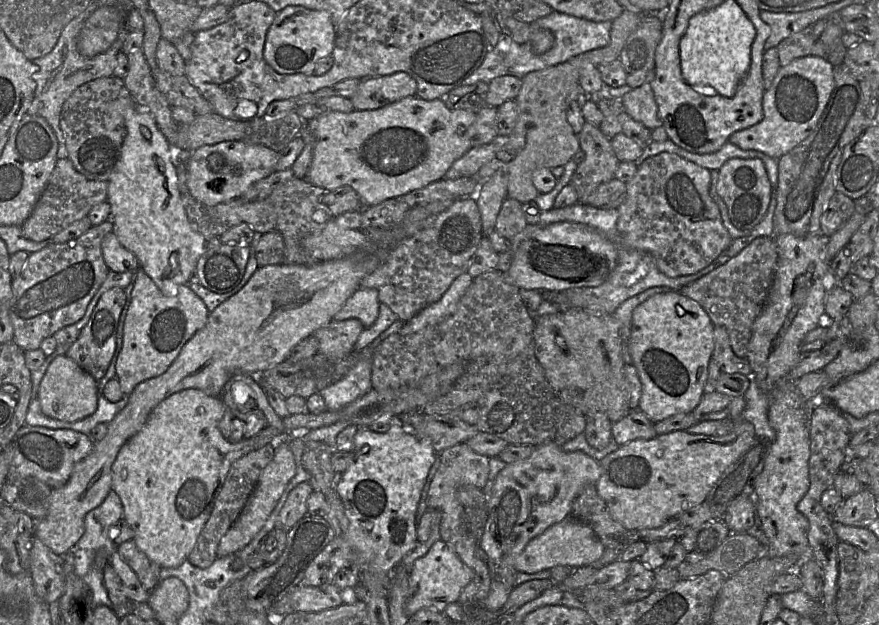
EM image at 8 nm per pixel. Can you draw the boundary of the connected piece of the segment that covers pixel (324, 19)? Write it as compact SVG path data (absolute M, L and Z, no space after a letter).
M287 6L276 14L264 44L264 60L280 74L313 75L317 63L331 56L335 44L335 25L331 14L303 6Z

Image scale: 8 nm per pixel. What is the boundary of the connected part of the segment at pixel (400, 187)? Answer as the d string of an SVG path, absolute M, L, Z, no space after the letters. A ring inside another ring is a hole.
M409 96L374 110L323 113L305 122L306 130L312 137L313 156L303 180L329 191L350 186L367 206L402 197L443 179L452 164L472 148L468 131L461 135L459 127L468 129L476 114L463 109L450 110L444 99L428 101L417 96Z

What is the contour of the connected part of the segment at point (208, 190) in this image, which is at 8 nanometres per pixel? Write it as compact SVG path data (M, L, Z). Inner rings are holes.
M242 140L201 146L188 160L187 187L190 195L197 202L210 206L240 198L252 184L275 172L279 156L280 153L270 148Z

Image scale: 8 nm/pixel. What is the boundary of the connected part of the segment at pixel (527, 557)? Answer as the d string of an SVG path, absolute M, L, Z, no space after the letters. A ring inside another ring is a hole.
M571 515L564 520L548 527L543 533L531 539L523 551L514 560L513 566L517 572L534 574L543 570L562 565L575 569L593 565L605 550L593 529Z

